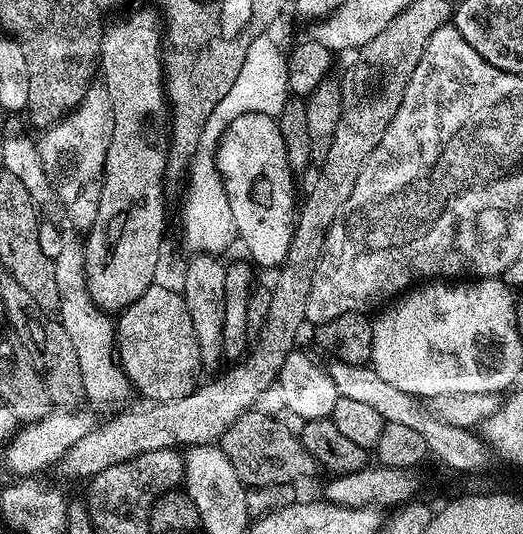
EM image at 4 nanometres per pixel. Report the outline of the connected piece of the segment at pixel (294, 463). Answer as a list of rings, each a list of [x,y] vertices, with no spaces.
[[[257,411],[245,412],[221,435],[219,447],[227,454],[231,466],[235,466],[235,474],[239,474],[241,481],[249,488],[269,488],[280,484],[296,485],[297,480],[311,479],[319,471],[319,465],[316,458],[301,445],[300,435],[294,429],[292,432],[283,421]]]

